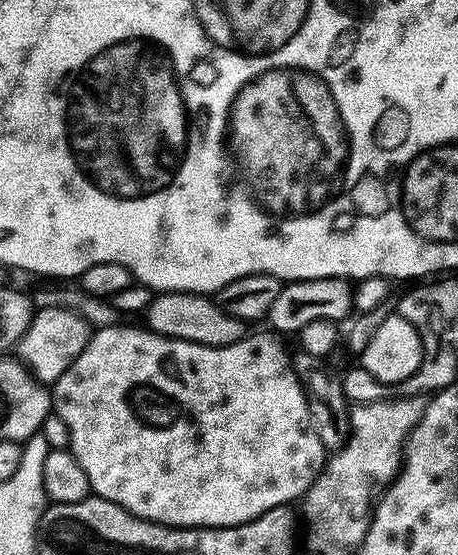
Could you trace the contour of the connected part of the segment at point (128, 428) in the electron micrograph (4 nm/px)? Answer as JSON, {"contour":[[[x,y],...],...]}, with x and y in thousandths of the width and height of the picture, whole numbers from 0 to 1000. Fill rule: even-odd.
{"contour":[[[273,586],[214,593],[197,607],[181,634],[172,634],[155,663],[146,663],[146,670],[138,670],[138,677],[129,677],[129,685],[111,695],[114,737],[133,751],[138,764],[146,764],[151,809],[159,813],[164,829],[172,829],[181,850],[190,850],[194,881],[210,895],[231,897],[299,933],[343,941],[352,948],[472,951],[528,948],[535,941],[574,930],[592,915],[646,906],[664,892],[714,831],[714,807],[683,768],[686,748],[679,739],[675,746],[675,724],[666,719],[668,697],[657,694],[635,645],[631,652],[629,634],[614,625],[611,607],[594,600],[546,600],[502,623],[445,623],[389,609],[360,609],[306,586]]]}

